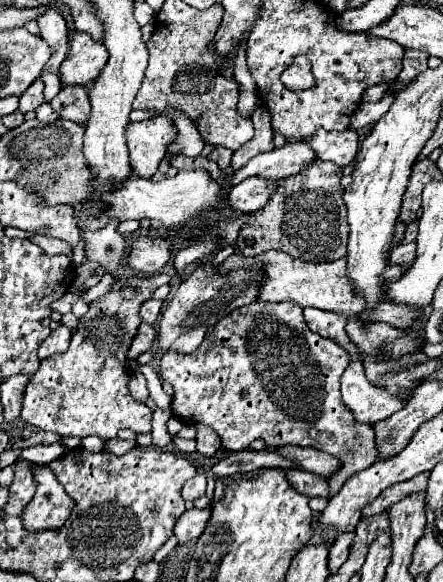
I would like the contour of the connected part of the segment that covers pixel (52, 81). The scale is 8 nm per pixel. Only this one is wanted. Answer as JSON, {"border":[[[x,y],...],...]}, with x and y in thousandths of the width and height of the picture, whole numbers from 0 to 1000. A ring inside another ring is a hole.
{"border":[[[93,124],[93,137],[99,143],[99,167],[113,175],[138,155],[135,137],[129,129],[113,124]]]}

